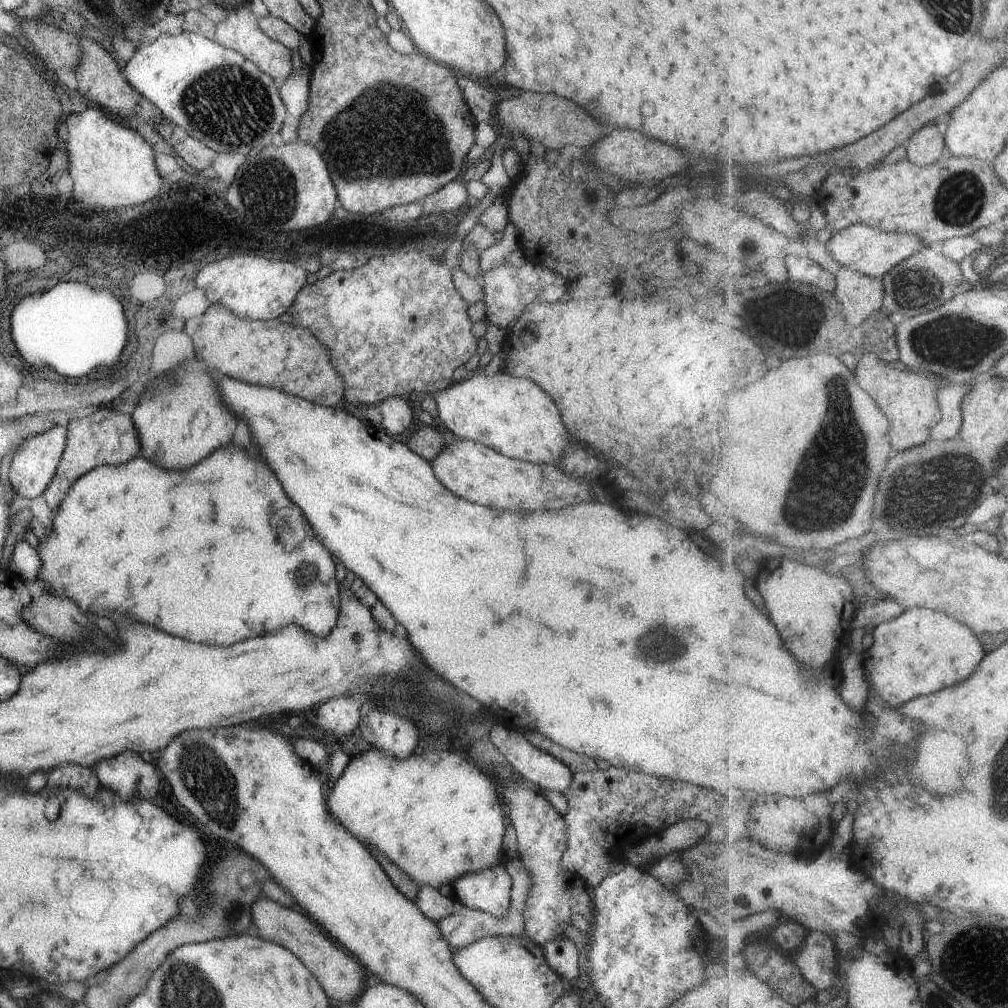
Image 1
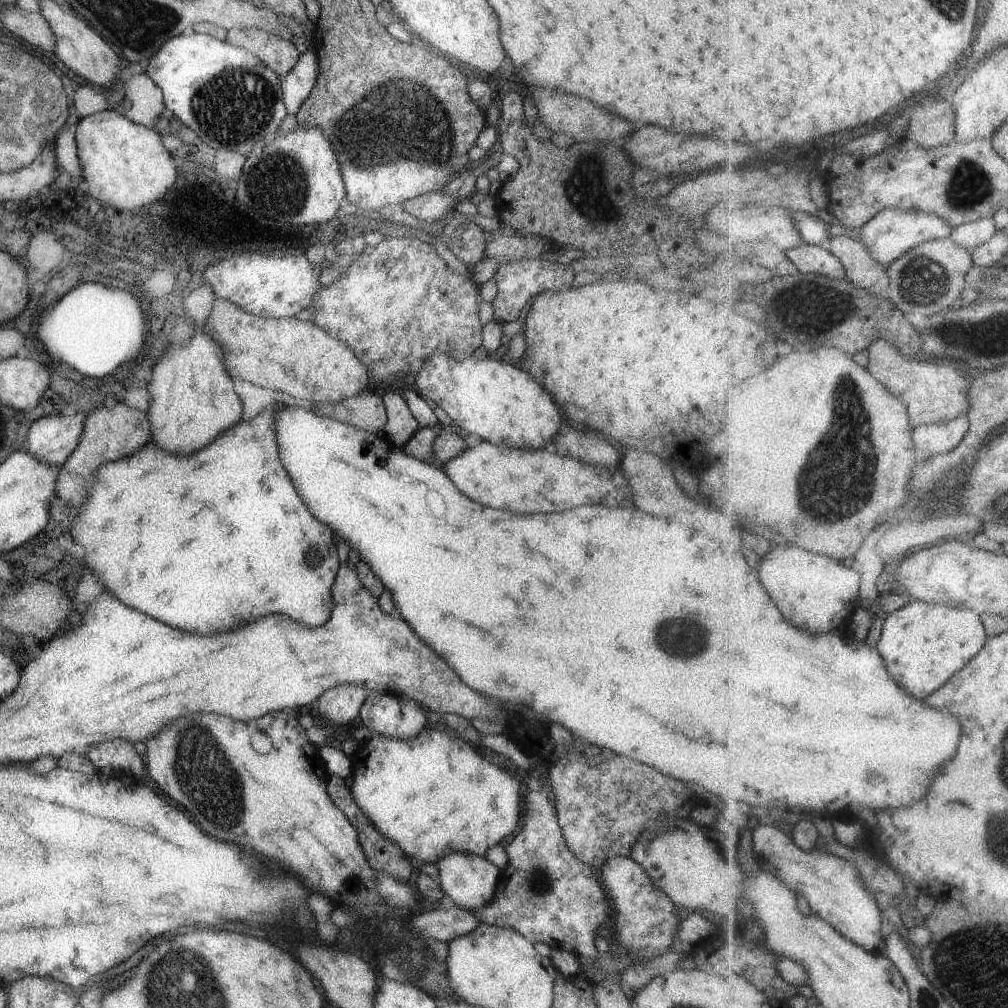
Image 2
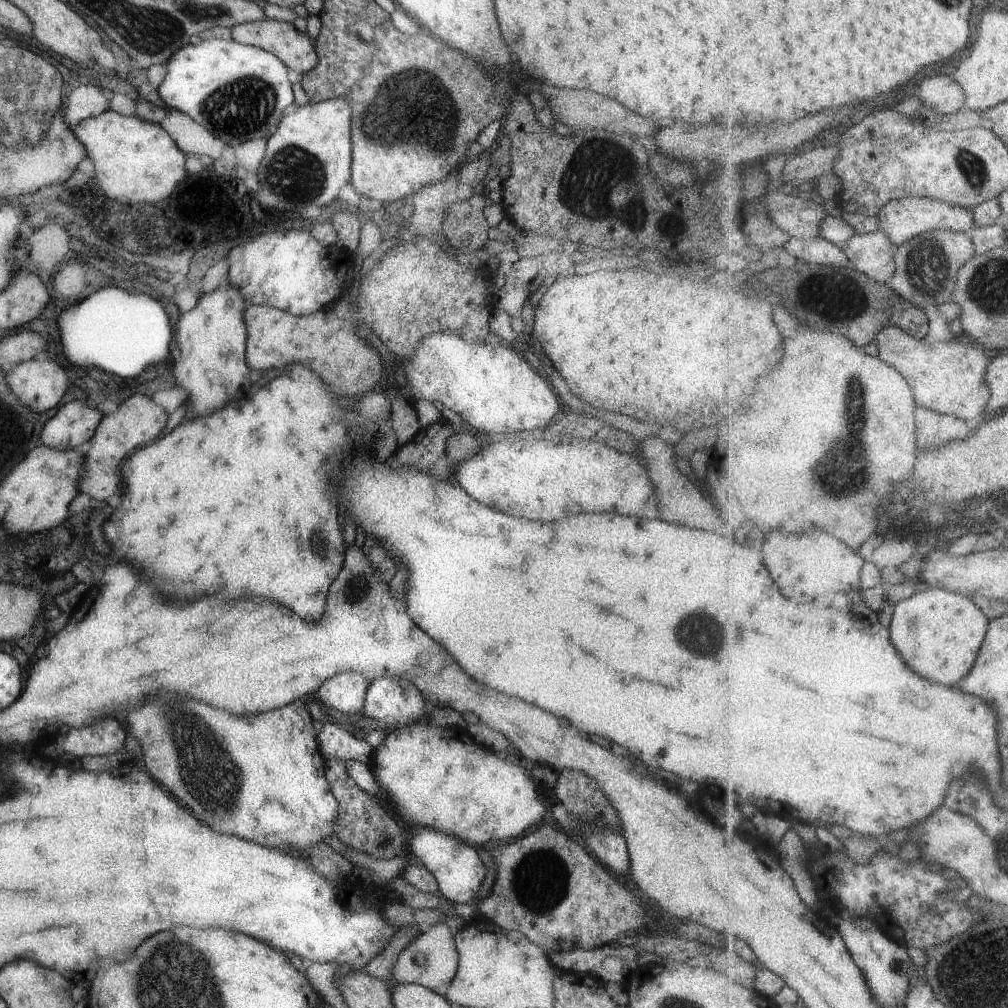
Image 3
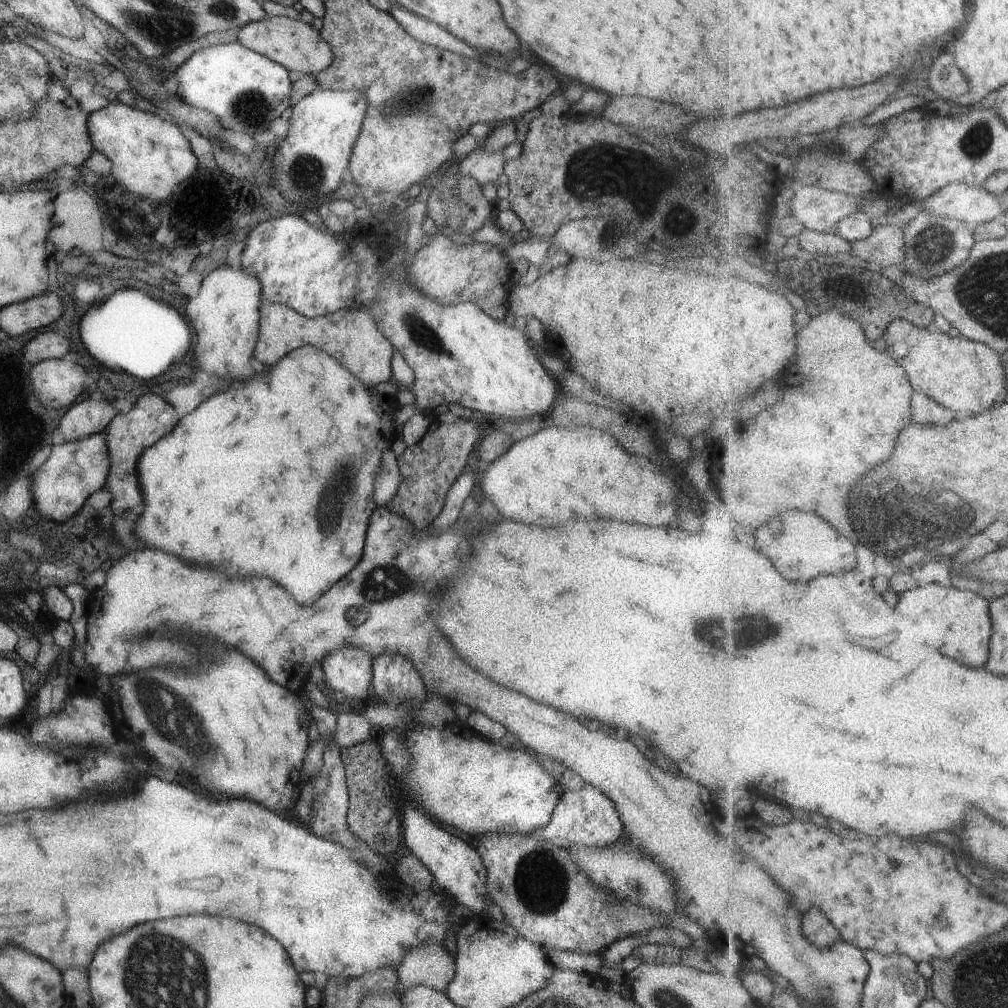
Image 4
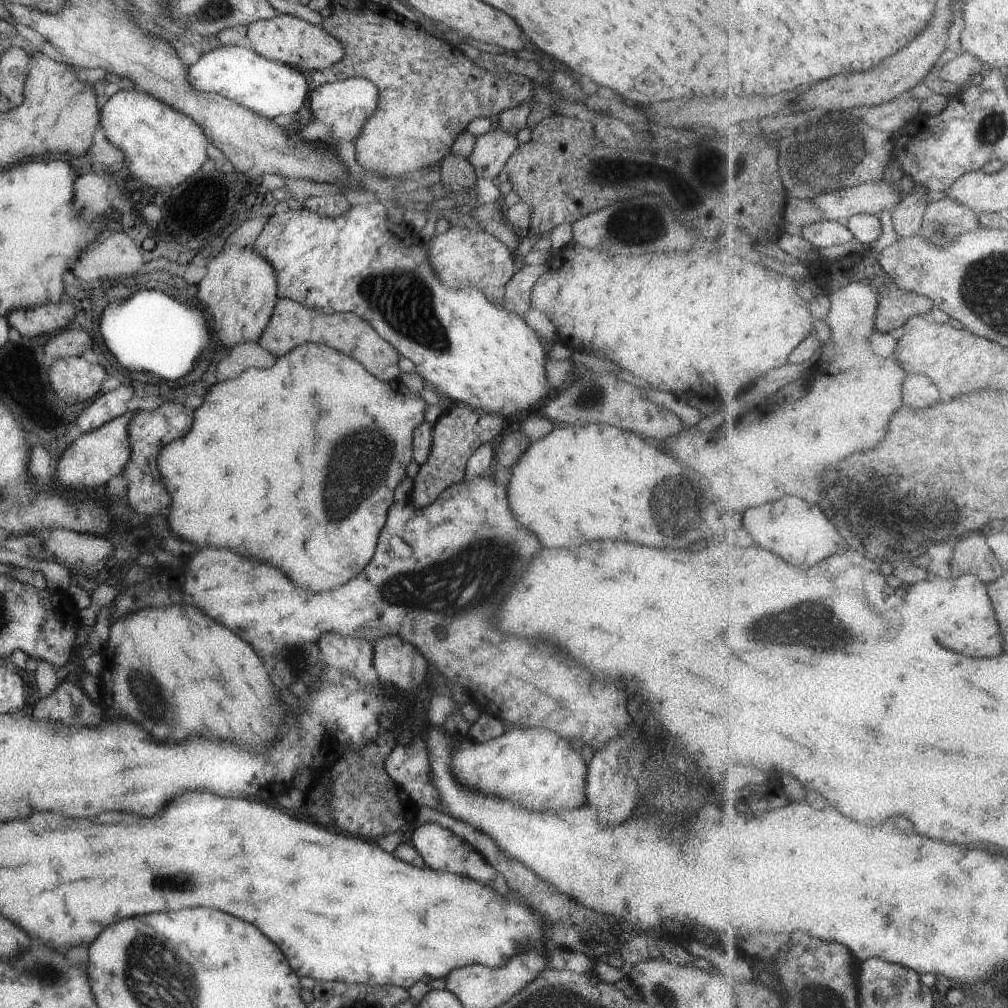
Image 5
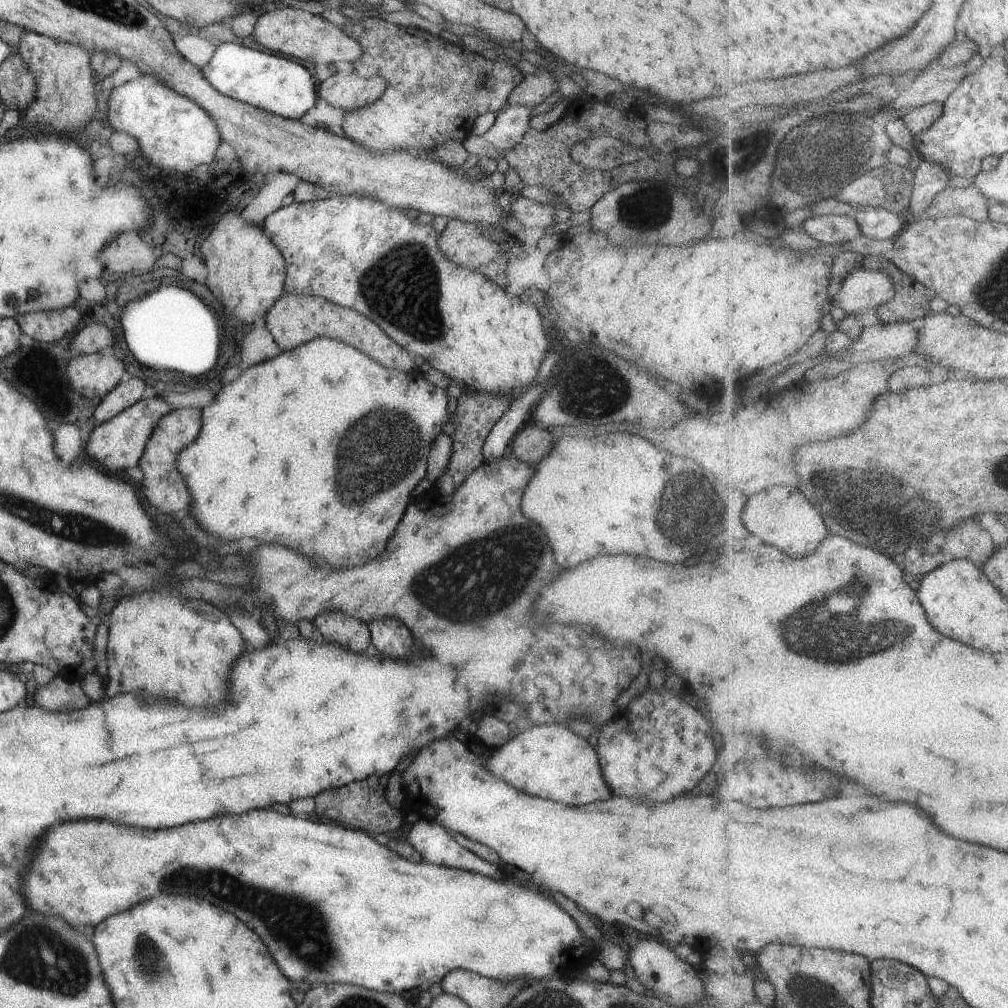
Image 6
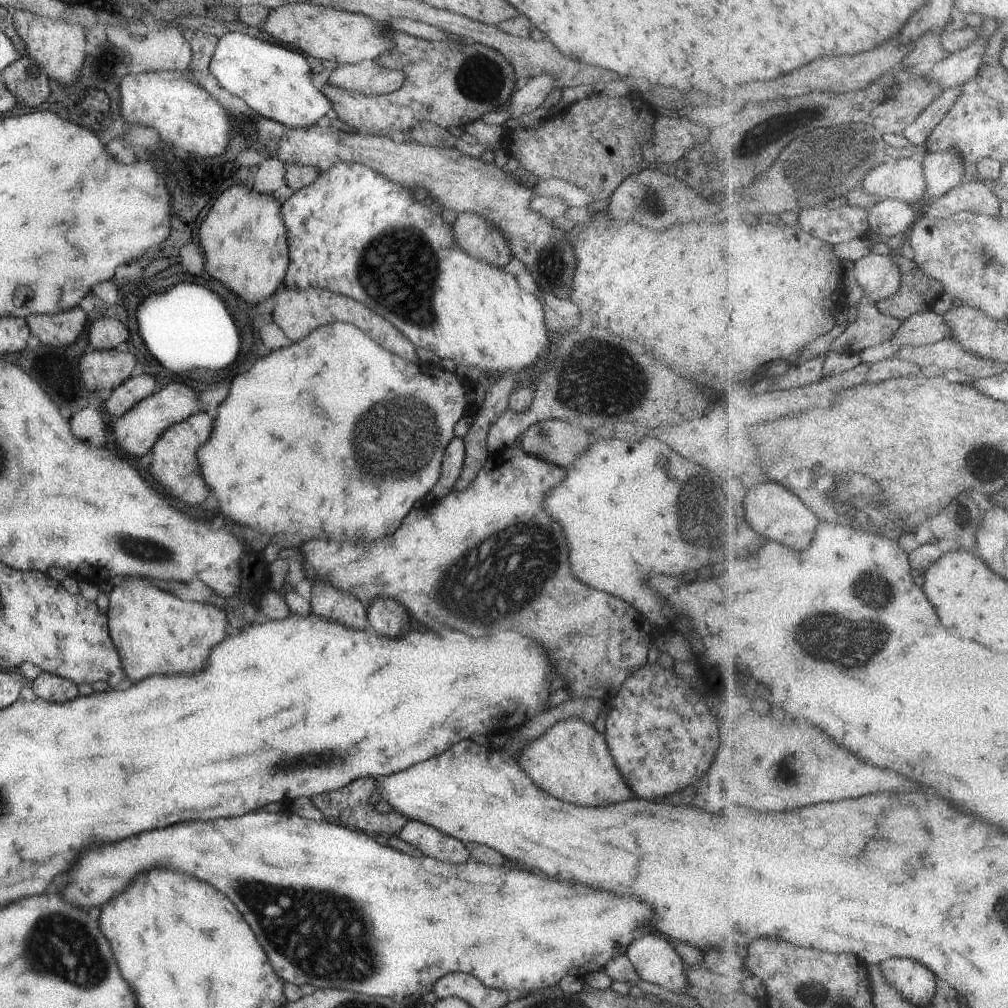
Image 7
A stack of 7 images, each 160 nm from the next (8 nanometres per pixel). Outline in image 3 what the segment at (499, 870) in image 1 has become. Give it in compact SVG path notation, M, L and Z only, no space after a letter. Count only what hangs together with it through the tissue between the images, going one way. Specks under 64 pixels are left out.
M411 826L410 828L412 832L409 848L422 861L423 867L433 875L445 900L459 904L471 901L485 877L485 866L479 858L477 848L431 829L415 829Z

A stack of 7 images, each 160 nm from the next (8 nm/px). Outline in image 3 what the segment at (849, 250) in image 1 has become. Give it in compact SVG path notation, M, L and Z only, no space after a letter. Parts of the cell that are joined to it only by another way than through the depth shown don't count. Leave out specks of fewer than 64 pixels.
M905 197L894 199L881 208L877 216L879 220L878 230L883 231L892 242L895 249L905 245L908 240L915 236L921 236L931 230L957 230L970 234L976 228L974 210L952 205L931 197Z

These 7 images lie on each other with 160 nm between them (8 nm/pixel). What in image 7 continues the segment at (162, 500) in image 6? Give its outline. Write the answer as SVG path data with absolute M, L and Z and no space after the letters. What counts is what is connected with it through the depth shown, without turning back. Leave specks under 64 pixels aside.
M199 411L182 421L168 426L153 443L150 448L149 474L155 478L155 482L165 488L167 492L181 500L183 504L199 504L201 500L207 498L209 490L203 486L203 480L199 478L199 466L196 461L195 451L202 442L207 440L212 429L213 419L205 412Z

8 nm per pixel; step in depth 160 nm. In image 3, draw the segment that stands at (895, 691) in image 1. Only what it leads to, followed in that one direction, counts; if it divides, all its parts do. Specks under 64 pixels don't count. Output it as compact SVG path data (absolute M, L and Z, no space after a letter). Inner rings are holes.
M931 588L919 592L913 598L894 605L891 622L891 642L905 662L909 662L909 630L911 630L911 666L921 678L943 686L957 684L957 678L965 678L978 660L989 630L990 620L975 602L960 593ZM913 626L933 626L933 630L913 630Z

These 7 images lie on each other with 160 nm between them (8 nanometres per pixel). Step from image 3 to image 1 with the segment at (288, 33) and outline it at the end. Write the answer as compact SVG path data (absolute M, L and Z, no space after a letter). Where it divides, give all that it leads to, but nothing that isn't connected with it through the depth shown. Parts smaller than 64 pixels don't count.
M245 8L229 9L228 15L214 26L214 41L223 48L234 50L252 62L261 72L277 82L291 72L291 51L271 40L261 29L259 18Z

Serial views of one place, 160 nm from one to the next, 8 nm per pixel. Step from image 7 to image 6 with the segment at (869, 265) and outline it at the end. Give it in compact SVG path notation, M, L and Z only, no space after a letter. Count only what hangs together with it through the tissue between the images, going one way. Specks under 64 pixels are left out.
M857 268L841 284L841 290L831 301L837 304L847 317L855 312L875 312L879 306L896 298L895 282L882 269Z

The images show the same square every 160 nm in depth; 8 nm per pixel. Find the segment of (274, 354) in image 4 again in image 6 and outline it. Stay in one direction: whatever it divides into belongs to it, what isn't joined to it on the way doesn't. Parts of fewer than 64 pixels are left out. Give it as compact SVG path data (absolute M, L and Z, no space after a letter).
M283 293L266 312L264 322L265 329L271 334L274 343L281 351L295 348L297 344L303 344L317 336L327 336L327 338L333 338L333 340L353 346L385 368L402 373L416 370L411 361L412 356L395 344L380 328L377 328L374 322L363 318L355 310L341 308L324 298L305 295L293 296Z

